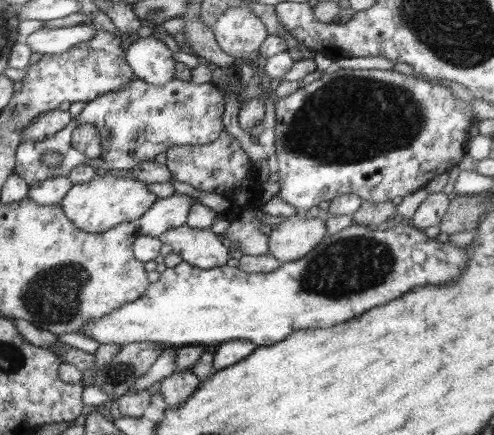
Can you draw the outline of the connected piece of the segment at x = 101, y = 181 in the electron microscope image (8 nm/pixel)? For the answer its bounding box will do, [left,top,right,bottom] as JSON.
[60,172,157,233]

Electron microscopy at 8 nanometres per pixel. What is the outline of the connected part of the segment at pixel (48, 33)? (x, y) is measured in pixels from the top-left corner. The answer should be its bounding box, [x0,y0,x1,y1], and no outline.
[25,21,98,54]

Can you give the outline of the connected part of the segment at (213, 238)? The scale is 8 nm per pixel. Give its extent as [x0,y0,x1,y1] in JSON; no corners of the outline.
[159,225,230,270]

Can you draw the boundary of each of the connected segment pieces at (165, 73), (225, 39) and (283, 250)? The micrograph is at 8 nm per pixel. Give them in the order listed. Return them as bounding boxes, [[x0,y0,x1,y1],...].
[[125,38,176,86],[212,2,268,60],[269,213,328,262]]

